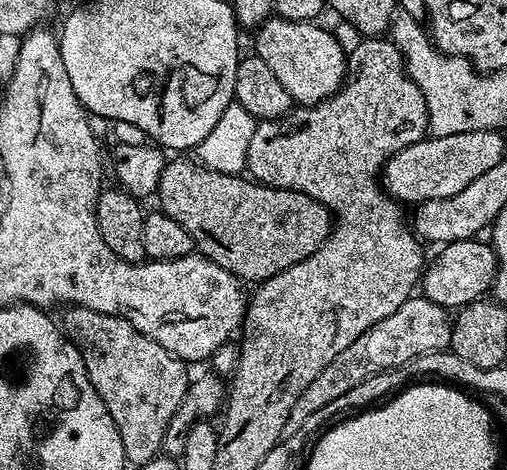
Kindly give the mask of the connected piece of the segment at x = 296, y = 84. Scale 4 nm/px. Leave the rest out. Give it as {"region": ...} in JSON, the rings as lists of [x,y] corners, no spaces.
{"region":[[[269,17],[267,21],[255,28],[256,47],[254,54],[266,61],[267,67],[278,77],[278,82],[290,93],[293,104],[312,107],[323,99],[330,98],[340,90],[346,74],[346,54],[342,45],[339,44],[335,34],[324,27],[315,27],[312,21],[289,21],[279,17]]]}

